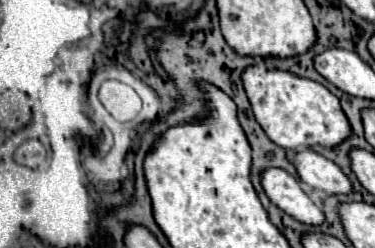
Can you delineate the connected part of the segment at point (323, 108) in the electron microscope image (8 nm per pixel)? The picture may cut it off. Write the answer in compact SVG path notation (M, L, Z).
M249 66L243 74L243 82L257 122L265 134L283 150L303 150L313 146L337 148L353 134L339 98L319 82L297 78L281 70L271 72L261 66Z

